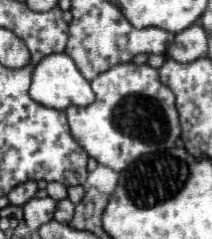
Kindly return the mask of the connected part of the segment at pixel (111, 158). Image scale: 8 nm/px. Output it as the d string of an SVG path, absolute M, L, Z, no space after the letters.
M117 64L99 74L91 88L97 100L85 108L69 106L65 110L73 138L99 164L121 172L143 154L169 150L181 136L179 114L175 108L175 94L159 80L157 68L149 64Z

